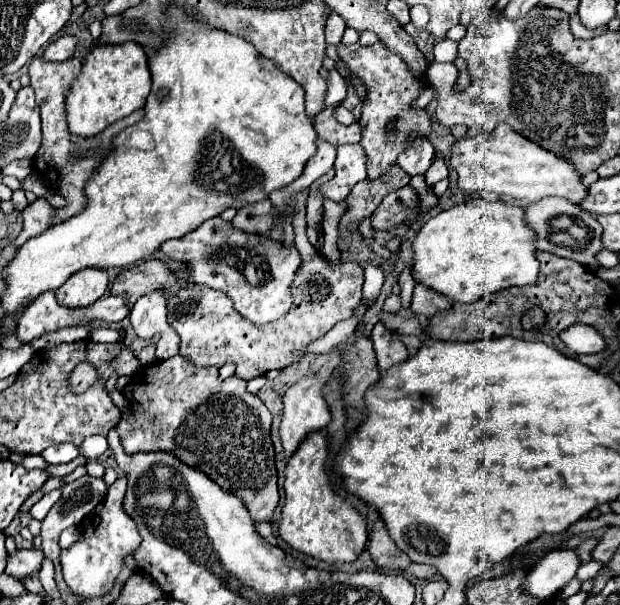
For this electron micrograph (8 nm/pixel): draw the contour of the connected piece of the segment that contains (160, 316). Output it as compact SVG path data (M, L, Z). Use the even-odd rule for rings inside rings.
M158 289L156 293L148 293L136 301L130 311L130 321L138 337L152 339L161 333L161 339L156 344L156 358L159 361L169 359L179 353L180 338L166 321L166 291ZM176 343L176 353L172 354L172 344Z

